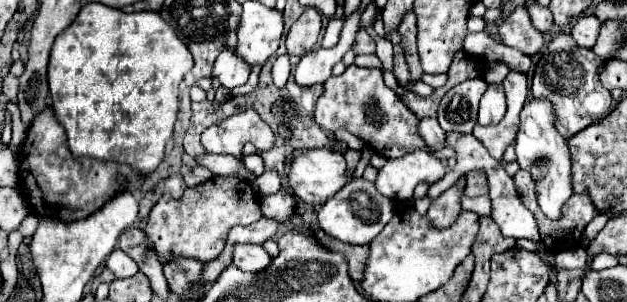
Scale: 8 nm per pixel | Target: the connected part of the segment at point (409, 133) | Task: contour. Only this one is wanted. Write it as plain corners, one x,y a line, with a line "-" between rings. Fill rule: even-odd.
349,65
343,75
327,79
325,91
315,105
315,121
327,131
337,131
341,127
349,129
353,135
363,139
371,151
377,151
385,159
399,159
409,151
427,149
417,131
419,119
401,97
383,83
381,69

